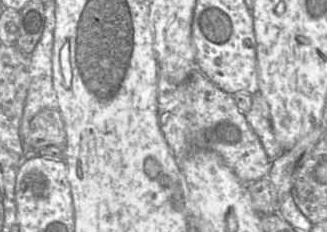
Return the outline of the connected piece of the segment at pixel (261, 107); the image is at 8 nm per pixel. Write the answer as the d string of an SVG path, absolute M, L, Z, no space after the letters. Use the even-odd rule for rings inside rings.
M261 93L252 96L252 106L245 117L251 129L258 136L268 158L274 160L282 155L284 150L274 137L269 105Z

